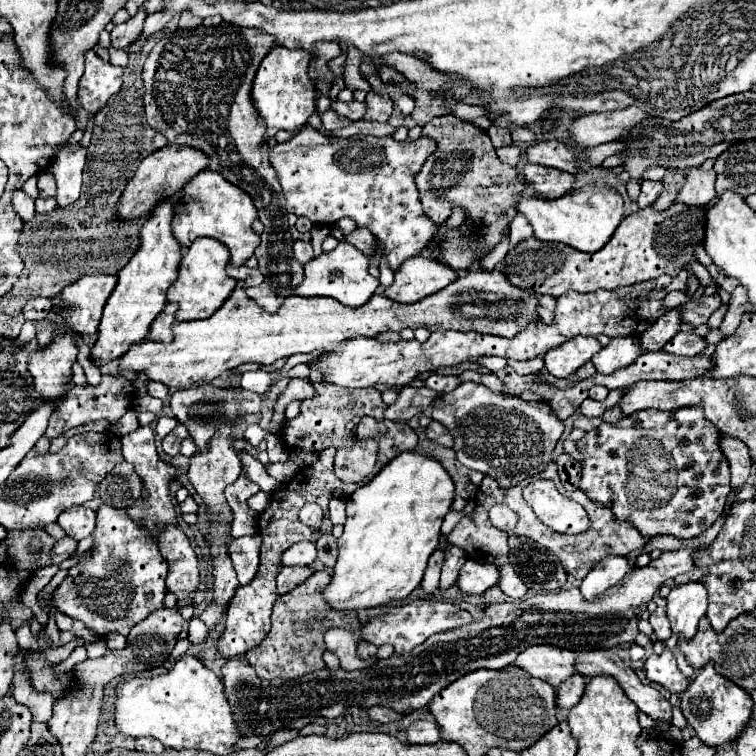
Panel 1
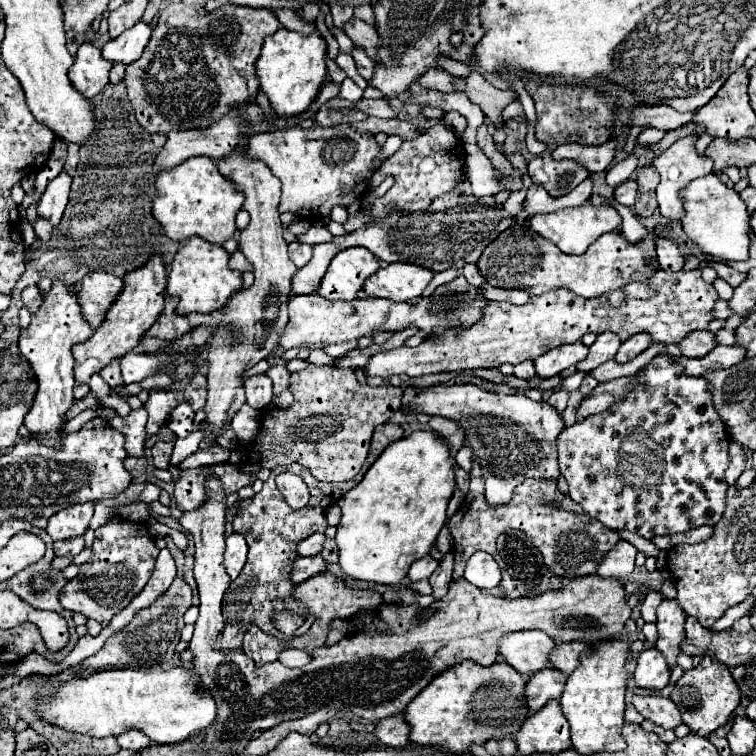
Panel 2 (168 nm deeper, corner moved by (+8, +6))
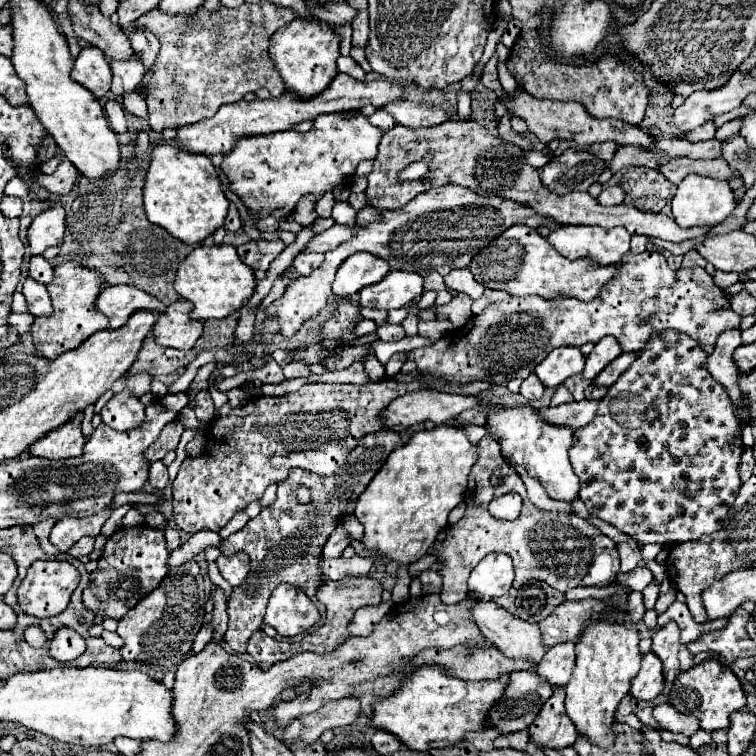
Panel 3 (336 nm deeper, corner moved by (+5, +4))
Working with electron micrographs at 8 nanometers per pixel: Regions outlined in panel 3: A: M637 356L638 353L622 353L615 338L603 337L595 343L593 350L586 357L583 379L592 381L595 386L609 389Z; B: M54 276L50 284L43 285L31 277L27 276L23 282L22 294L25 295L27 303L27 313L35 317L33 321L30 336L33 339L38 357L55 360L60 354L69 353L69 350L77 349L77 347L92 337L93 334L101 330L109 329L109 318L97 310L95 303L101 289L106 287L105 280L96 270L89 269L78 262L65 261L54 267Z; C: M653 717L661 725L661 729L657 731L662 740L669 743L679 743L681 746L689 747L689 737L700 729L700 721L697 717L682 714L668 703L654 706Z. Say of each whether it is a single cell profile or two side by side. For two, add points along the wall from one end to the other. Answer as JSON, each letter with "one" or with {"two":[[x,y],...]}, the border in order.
{"A":{"two":[[622,353],[615,357],[592,381]]},"B":{"two":[[46,286],[45,289],[53,311],[49,315],[35,317]]},"C":{"two":[[661,729],[683,733],[688,737]]}}

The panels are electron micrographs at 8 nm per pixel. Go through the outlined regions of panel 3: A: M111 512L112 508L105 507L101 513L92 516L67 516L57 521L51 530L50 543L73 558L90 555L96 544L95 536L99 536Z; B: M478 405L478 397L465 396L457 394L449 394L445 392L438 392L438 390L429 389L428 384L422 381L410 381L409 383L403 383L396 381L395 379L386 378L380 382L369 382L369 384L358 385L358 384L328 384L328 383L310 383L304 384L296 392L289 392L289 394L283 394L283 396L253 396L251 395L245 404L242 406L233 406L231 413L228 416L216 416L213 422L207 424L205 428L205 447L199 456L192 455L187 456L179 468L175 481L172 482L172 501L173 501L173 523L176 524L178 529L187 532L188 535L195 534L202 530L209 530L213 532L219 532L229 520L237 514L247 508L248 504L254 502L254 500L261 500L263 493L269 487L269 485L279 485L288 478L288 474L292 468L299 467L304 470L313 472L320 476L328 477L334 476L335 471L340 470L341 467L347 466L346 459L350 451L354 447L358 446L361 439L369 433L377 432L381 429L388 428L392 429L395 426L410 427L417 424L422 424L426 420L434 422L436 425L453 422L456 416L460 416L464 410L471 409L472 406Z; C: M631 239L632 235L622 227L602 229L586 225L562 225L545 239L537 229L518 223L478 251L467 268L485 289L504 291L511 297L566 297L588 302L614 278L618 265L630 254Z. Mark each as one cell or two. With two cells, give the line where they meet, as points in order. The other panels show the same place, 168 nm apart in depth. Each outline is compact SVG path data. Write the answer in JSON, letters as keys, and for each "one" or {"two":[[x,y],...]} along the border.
{"A":{"two":[[94,537],[92,535],[83,535],[68,552]]},"B":{"two":[[428,389],[408,391],[393,399],[383,410],[381,418],[383,426]]},"C":{"two":[[548,239],[560,253],[569,259],[587,258],[594,264],[617,265]]}}

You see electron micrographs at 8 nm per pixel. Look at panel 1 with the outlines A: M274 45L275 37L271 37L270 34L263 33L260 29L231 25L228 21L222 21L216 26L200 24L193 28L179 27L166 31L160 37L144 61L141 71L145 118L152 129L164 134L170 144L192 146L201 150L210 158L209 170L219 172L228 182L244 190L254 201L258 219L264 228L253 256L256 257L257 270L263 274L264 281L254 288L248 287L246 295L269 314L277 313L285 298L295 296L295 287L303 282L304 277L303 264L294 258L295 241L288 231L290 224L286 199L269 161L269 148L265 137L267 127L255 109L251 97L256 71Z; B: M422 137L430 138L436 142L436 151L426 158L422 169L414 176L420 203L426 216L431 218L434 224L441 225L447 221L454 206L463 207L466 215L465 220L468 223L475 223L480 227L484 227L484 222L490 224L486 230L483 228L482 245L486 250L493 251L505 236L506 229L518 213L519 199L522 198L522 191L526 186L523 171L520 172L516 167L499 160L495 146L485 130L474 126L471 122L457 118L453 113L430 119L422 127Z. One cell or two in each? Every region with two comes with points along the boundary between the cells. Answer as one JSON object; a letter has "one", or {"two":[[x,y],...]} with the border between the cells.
{"A":"one","B":"one"}

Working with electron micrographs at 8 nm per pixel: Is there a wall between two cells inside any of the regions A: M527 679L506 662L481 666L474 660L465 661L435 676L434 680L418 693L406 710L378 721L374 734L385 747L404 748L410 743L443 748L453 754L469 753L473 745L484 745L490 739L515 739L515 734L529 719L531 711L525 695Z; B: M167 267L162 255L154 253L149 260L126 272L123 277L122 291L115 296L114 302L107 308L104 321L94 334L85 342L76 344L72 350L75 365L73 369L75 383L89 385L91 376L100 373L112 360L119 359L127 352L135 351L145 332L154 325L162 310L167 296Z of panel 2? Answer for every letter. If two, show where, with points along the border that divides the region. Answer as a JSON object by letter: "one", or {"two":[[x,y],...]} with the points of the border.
{"A":{"two":[[401,713],[409,726],[409,739],[411,742]]},"B":"one"}

